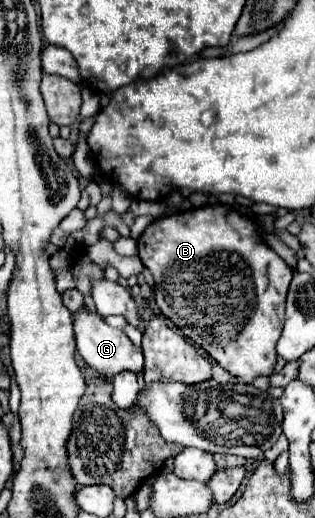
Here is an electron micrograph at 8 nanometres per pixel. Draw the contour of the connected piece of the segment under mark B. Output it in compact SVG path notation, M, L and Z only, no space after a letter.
M223 203L203 205L203 207L187 209L183 213L173 213L173 215L155 219L143 231L143 235L137 239L137 245L139 245L139 259L143 261L143 265L155 277L155 287L153 289L155 289L155 303L157 303L157 307L161 309L161 313L167 319L171 319L185 333L185 337L189 337L191 341L195 341L197 345L201 345L225 371L229 371L231 375L235 375L243 383L253 383L261 375L271 377L271 373L275 369L275 363L277 363L275 345L277 345L277 339L279 339L281 329L283 329L283 323L285 323L285 297L287 297L287 289L289 289L289 283L291 283L291 277L293 277L293 269L271 247L265 245L263 237L259 235L259 225L251 217L241 215L239 211L235 211L233 207L223 205Z

